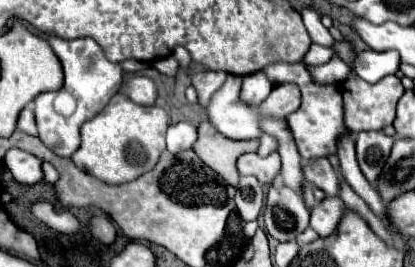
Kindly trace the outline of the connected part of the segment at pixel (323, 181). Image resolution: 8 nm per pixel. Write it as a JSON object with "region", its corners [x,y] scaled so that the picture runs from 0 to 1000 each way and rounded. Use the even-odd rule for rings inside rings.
{"region":[[[776,592],[776,599],[728,599],[728,644],[733,644],[737,682],[766,697],[790,734],[814,727],[814,659],[810,659],[805,629],[795,622],[795,607],[786,592]]]}

